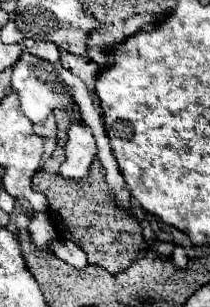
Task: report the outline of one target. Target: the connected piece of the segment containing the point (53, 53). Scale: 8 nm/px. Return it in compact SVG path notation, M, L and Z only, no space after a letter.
M26 39L24 41L24 49L44 61L50 61L52 65L58 65L60 71L62 71L62 65L60 65L60 51L58 47L54 47L52 43L42 43L42 41L34 41L34 39Z

